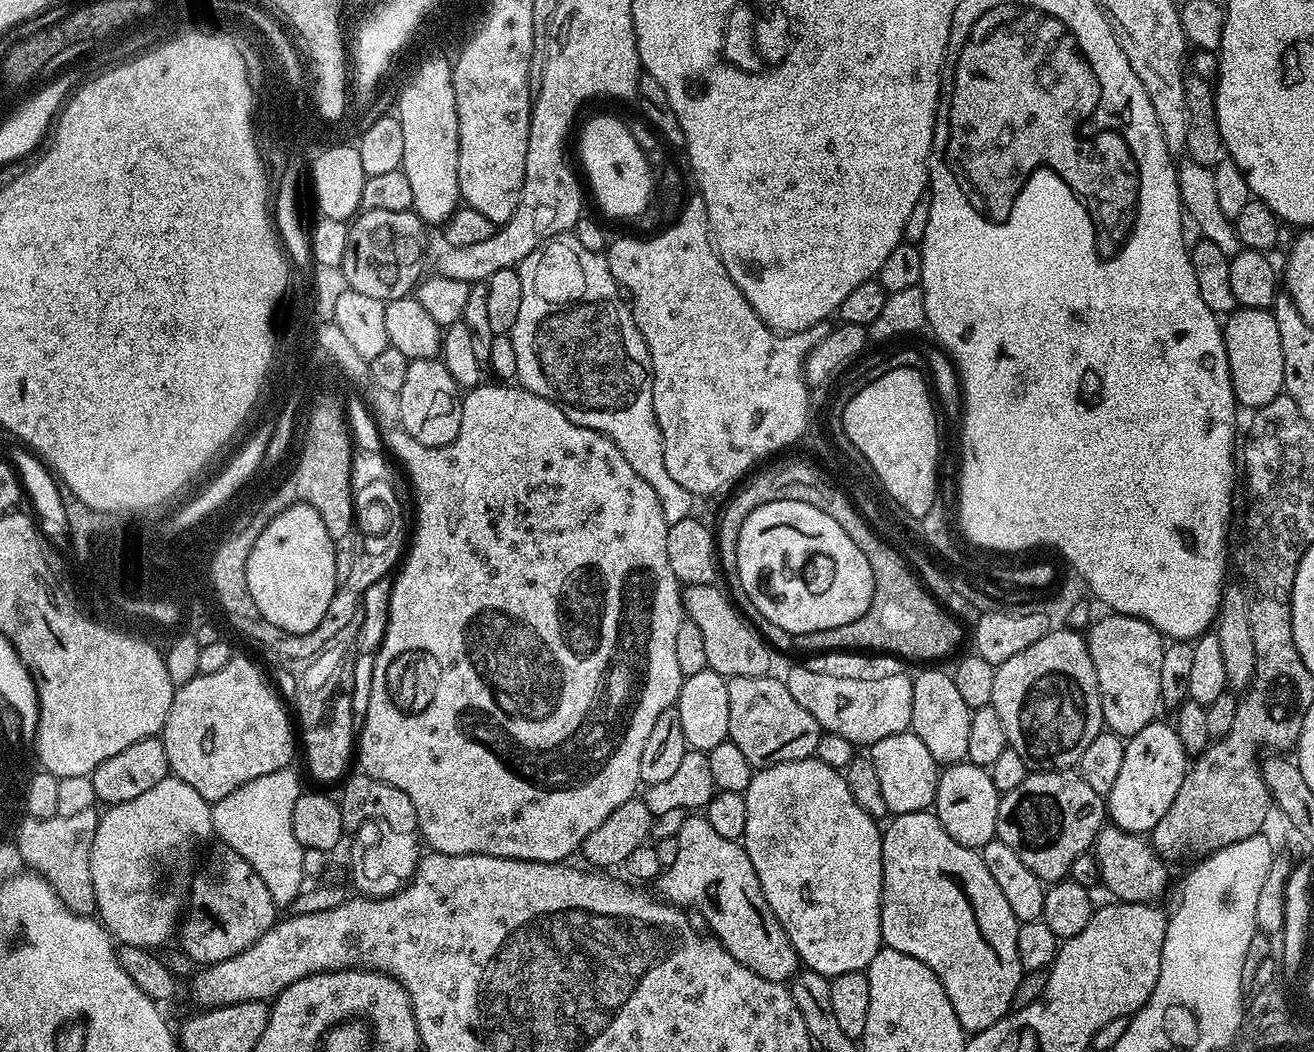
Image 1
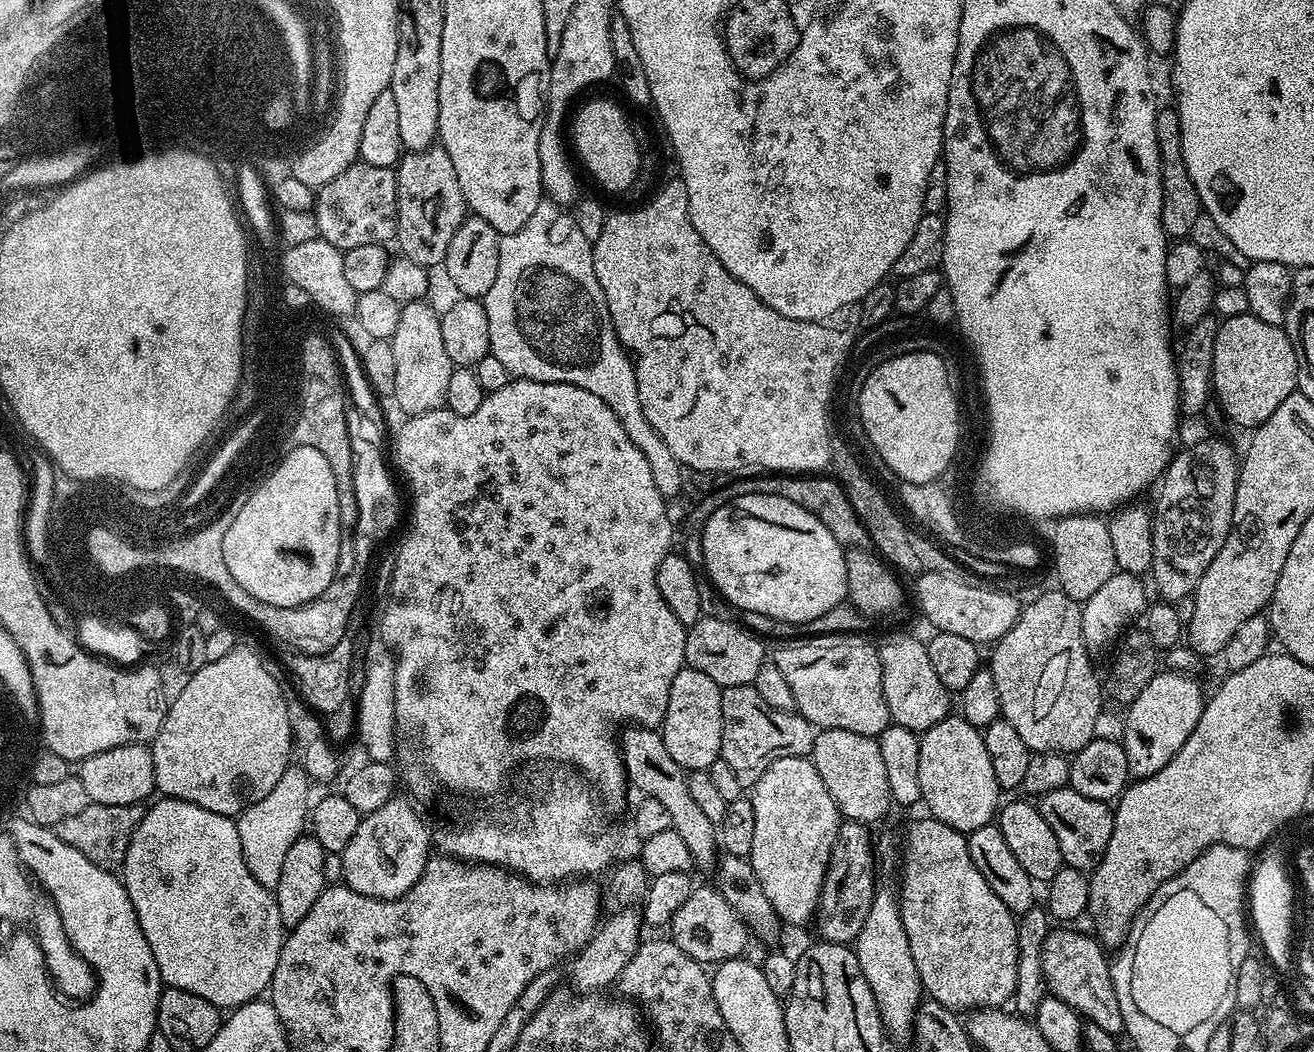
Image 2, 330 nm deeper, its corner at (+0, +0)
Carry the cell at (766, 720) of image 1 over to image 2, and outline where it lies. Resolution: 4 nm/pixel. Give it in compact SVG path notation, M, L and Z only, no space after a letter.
M730 686L722 691L722 746L720 759L738 774L741 789L751 789L774 762L795 756L807 757L816 741L817 729L795 711L774 710L755 686Z

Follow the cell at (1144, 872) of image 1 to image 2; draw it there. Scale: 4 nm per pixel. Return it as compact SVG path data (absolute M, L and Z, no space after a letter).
M1070 786L1039 797L1038 807L1042 818L1050 822L1050 830L1054 830L1054 838L1058 838L1058 850L1062 850L1065 865L1085 874L1097 868L1110 842L1113 809L1103 800L1091 800L1078 794Z

